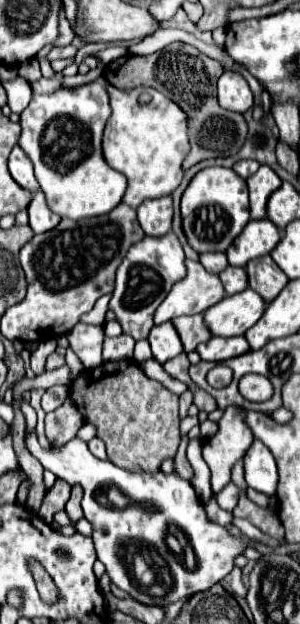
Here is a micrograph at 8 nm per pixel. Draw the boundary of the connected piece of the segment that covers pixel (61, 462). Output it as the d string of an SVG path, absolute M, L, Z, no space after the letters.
M31 434L27 438L29 452L43 464L43 468L51 470L57 478L67 480L71 486L81 484L85 490L83 496L83 512L85 518L93 524L93 542L97 550L97 558L105 564L111 582L125 590L131 598L141 604L157 604L167 606L197 592L209 590L213 584L221 582L233 568L235 556L239 556L247 544L235 536L231 536L223 526L211 522L205 516L203 502L199 500L193 484L181 478L177 472L165 474L157 472L129 472L117 468L111 460L95 458L87 444L73 438L61 448L41 448L37 436Z

